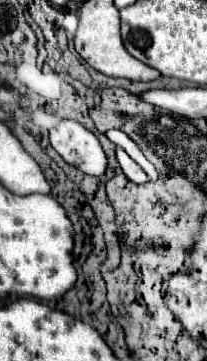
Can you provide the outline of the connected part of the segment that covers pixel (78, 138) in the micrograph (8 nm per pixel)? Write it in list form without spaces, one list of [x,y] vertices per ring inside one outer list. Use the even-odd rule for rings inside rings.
[[[62,119],[60,125],[50,131],[50,143],[68,165],[80,169],[82,173],[92,177],[106,173],[108,159],[100,141],[78,121]]]

